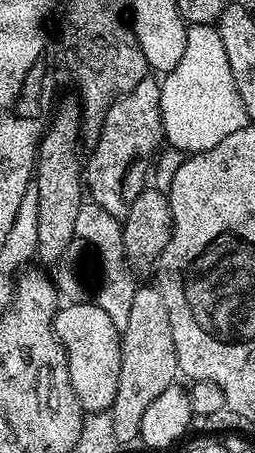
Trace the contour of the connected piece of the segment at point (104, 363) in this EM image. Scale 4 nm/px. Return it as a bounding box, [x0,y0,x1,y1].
[54,302,120,413]

